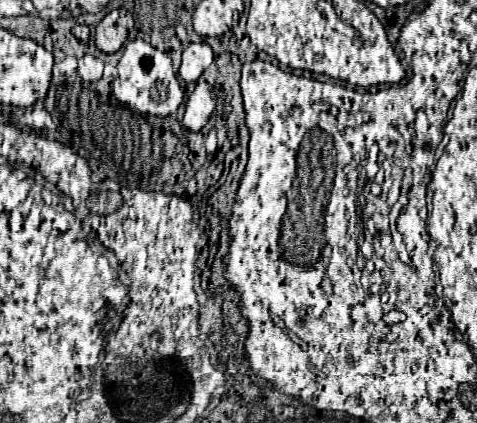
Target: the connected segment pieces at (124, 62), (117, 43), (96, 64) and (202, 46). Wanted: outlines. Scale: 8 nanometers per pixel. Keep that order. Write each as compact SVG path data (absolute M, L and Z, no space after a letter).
M132 40L126 44L124 54L118 62L118 76L112 82L112 90L120 102L128 104L130 108L142 114L154 114L154 116L168 116L176 112L184 96L184 90L172 70L170 56L166 52L156 50L144 40Z
M120 10L108 12L102 22L96 26L94 42L104 54L114 54L128 38L128 28L120 18Z
M86 54L78 60L78 74L88 80L88 82L96 82L102 78L102 70L104 70L104 62L92 54Z
M206 42L190 44L182 52L182 64L180 64L178 72L184 82L196 82L200 78L200 74L212 64L212 60L214 60L212 48Z

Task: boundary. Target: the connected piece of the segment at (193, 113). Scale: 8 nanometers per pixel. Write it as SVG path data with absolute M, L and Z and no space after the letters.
M200 78L196 82L194 92L186 100L186 112L182 118L182 126L192 132L198 132L208 122L210 114L214 112L214 106L216 106L216 100L212 96L212 90L210 90L208 82L204 78Z

